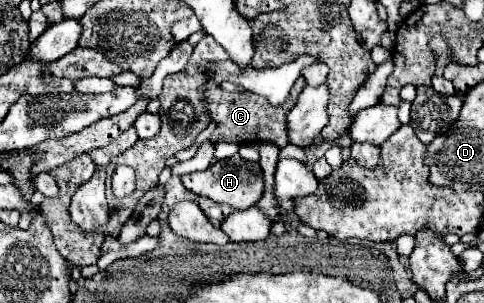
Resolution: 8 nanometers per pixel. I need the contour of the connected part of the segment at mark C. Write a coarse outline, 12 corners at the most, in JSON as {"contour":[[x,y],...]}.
{"contour":[[301,77],[281,107],[251,91],[205,91],[217,123],[211,141],[273,141],[285,147],[287,111],[305,87]]}

